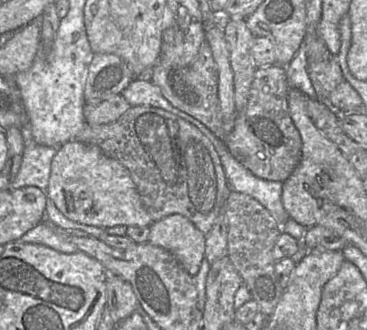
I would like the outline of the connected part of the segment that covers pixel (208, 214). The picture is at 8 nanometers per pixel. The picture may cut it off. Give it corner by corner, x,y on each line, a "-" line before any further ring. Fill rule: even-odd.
144,105
130,106
130,108
126,112
124,112
116,121
112,123
101,125
88,125
85,123
83,129
72,141
96,145
103,151
104,154
121,163
129,171
129,174
140,195
141,201
153,222
159,221
171,214
181,214
189,219
196,226
196,228
206,236
211,230
219,212
223,207
225,207
225,203
231,192
219,155
217,154
211,141
191,123
161,108

